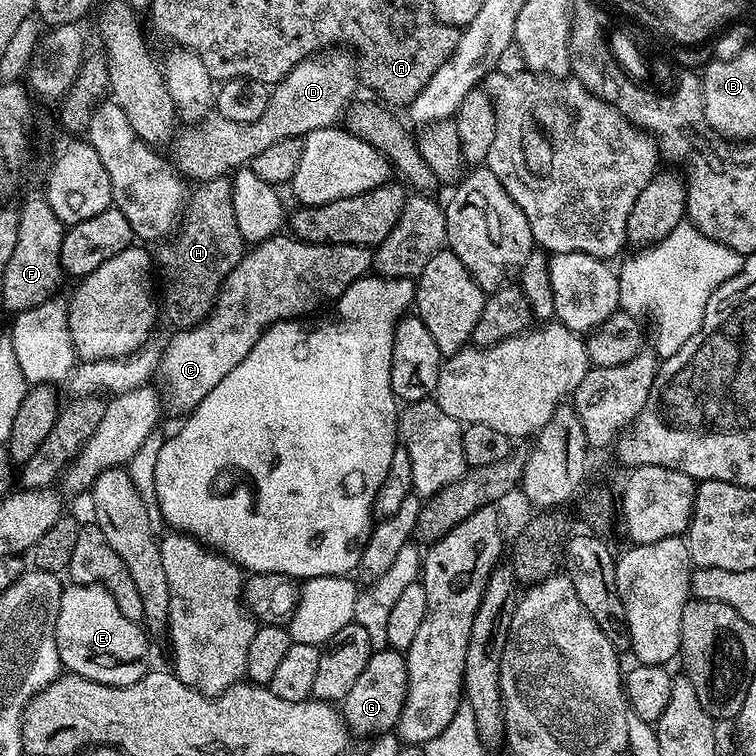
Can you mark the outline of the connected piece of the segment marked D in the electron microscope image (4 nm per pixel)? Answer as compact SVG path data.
M321 50L306 56L269 91L266 110L258 122L205 118L195 127L185 127L185 132L183 129L170 145L171 163L181 177L193 176L196 182L225 179L237 169L251 165L262 150L282 142L282 138L302 138L314 130L333 127L353 103L356 84L358 88L358 64L351 51Z

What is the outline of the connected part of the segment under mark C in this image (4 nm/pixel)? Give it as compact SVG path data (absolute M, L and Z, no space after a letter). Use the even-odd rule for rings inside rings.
M277 234L257 243L255 246L249 247L245 251L244 256L238 262L238 266L234 266L234 270L230 270L230 274L224 279L224 284L220 288L220 293L216 296L216 302L212 306L212 312L201 324L196 324L193 328L181 328L168 340L168 345L163 345L160 354L160 366L158 369L159 387L162 389L162 400L165 405L168 404L176 412L191 413L196 408L202 398L206 398L206 394L210 394L210 390L214 390L214 386L218 386L218 382L222 382L222 378L226 378L226 374L230 374L230 370L234 370L234 366L238 366L238 362L242 362L242 358L246 358L246 354L250 354L250 350L254 350L254 342L258 342L258 338L267 330L271 324L277 324L283 320L294 320L304 318L307 312L315 310L319 304L331 305L339 300L340 295L350 287L355 280L361 280L364 276L369 275L370 269L374 264L374 252L371 247L362 244L311 244L305 240L297 240L288 234Z

